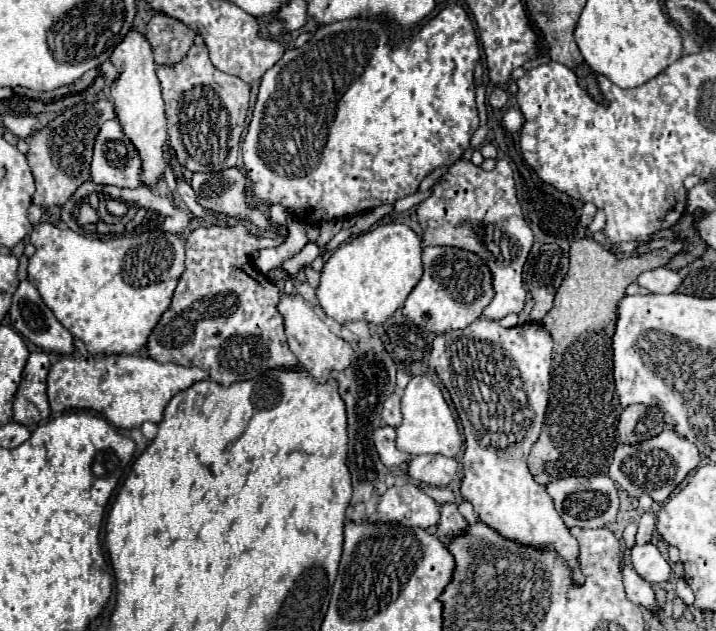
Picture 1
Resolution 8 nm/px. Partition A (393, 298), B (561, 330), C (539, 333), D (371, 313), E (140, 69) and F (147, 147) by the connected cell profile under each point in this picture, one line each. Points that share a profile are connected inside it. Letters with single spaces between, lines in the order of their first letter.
A D
B
C
E F

